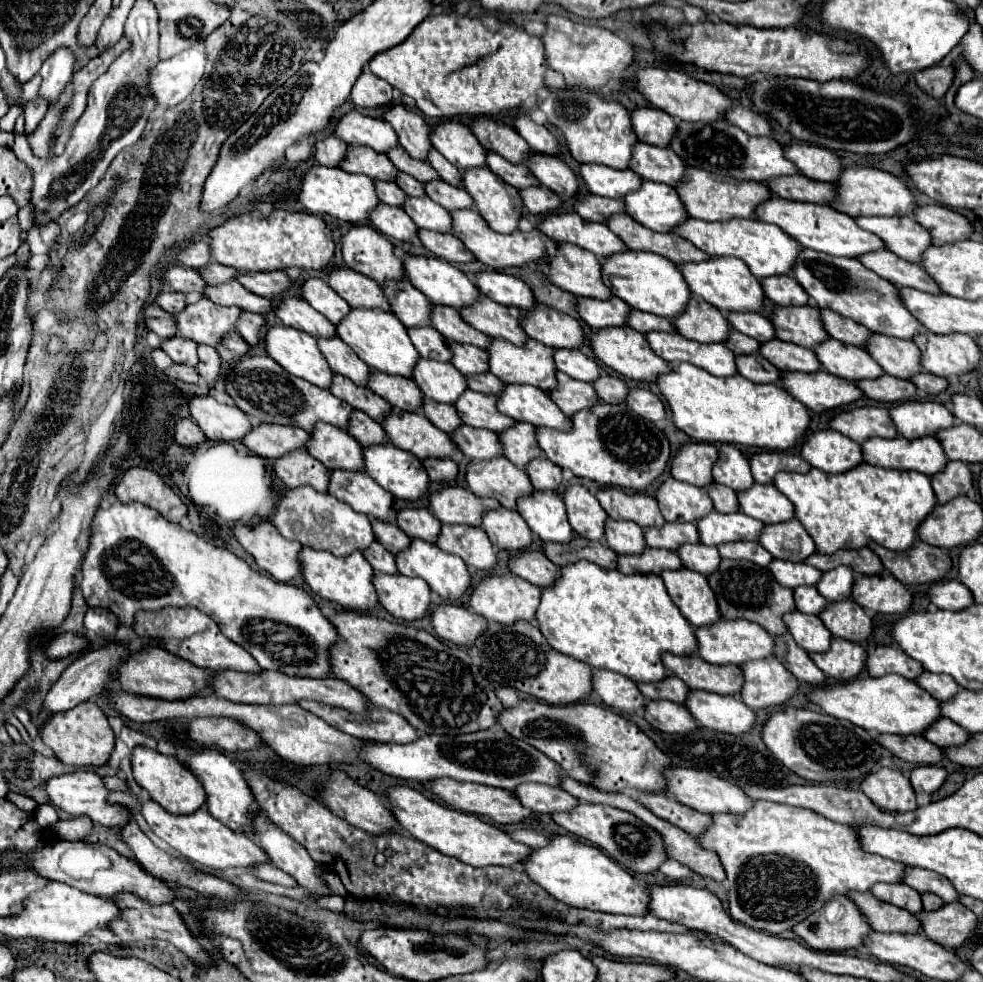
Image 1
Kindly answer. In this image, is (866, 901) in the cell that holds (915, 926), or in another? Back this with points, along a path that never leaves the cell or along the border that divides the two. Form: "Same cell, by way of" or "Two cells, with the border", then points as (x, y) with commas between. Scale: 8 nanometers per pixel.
Same cell, by way of (890, 917)

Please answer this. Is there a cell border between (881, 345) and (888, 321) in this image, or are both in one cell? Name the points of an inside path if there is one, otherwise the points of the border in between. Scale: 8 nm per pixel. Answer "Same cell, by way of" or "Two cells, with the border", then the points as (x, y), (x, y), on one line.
Two cells, with the border (872, 333), (880, 334), (883, 336), (900, 338), (901, 340), (913, 341)

